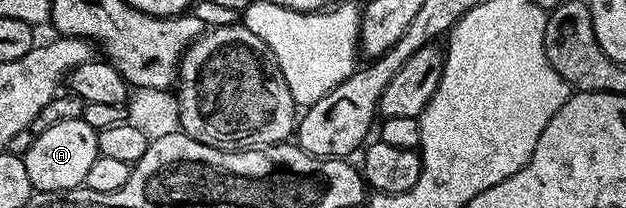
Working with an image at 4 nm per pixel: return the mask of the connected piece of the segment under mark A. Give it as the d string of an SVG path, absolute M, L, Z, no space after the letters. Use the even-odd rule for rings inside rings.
M80 117L75 120L59 120L55 124L51 124L51 128L47 128L47 132L34 137L31 148L23 157L27 176L31 176L34 191L44 192L46 190L78 189L84 183L91 164L95 164L97 156L97 131L91 128L91 124L85 122L84 117Z

